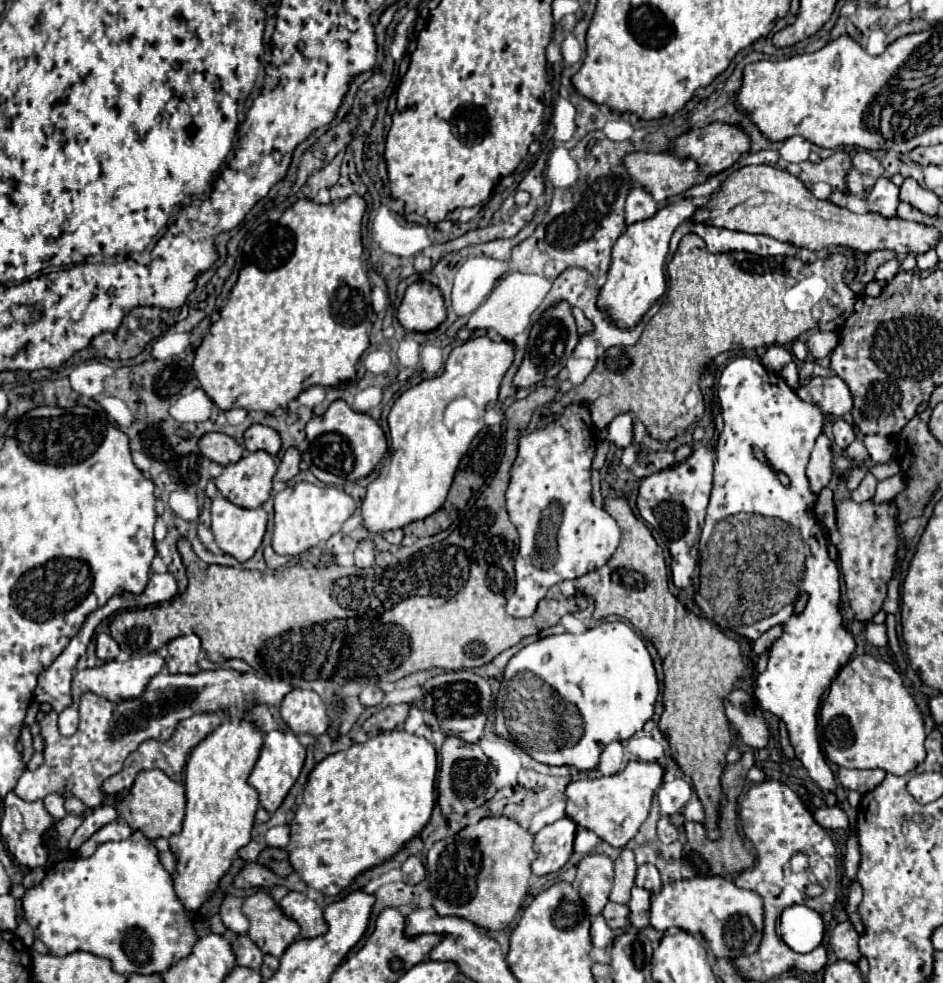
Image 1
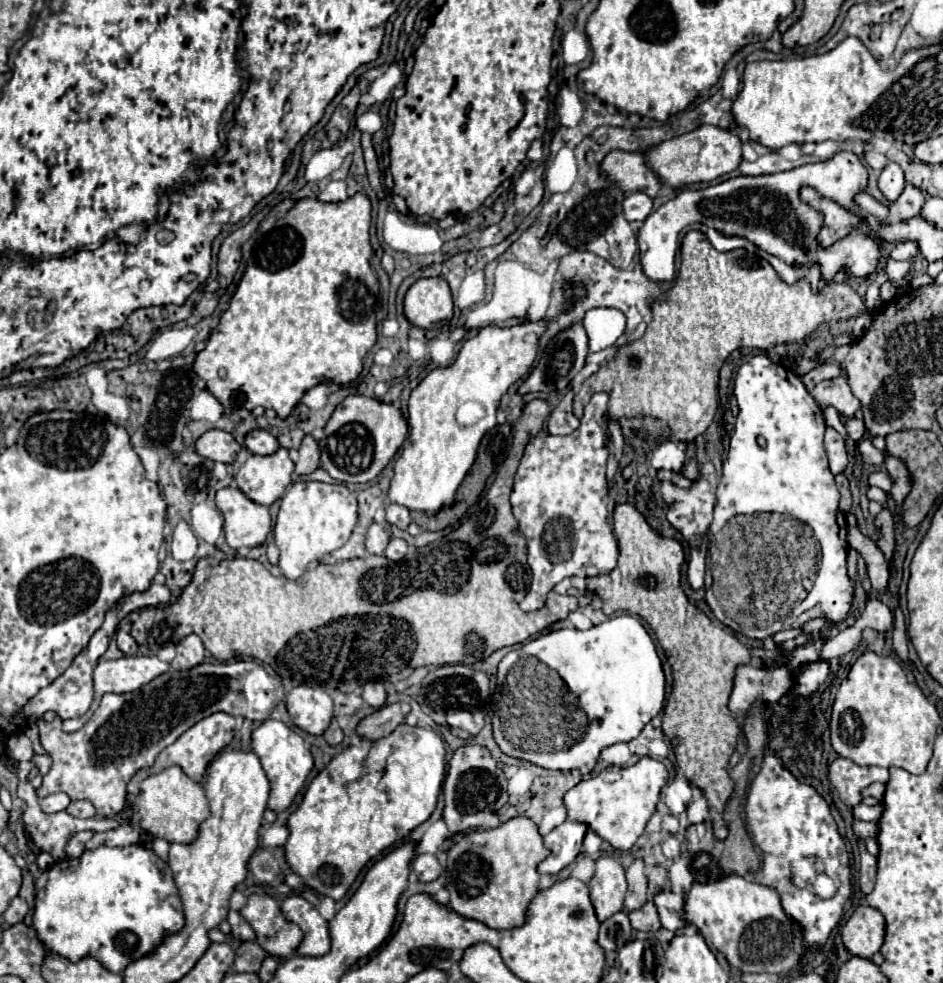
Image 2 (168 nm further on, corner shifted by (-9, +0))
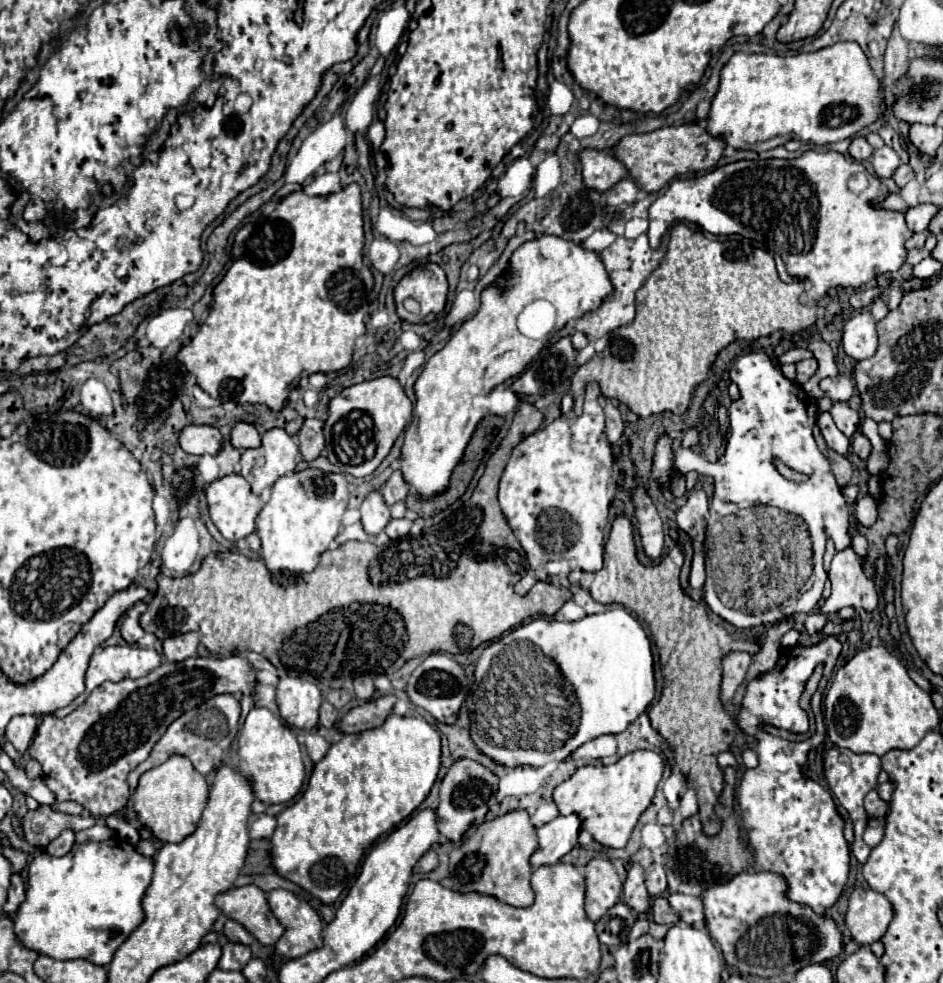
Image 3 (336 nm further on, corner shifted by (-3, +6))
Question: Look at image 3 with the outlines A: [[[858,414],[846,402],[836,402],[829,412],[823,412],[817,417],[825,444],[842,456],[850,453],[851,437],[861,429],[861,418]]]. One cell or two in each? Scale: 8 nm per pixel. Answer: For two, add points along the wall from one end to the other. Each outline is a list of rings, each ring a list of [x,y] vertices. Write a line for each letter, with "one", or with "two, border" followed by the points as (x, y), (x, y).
A: two, border (829, 412), (835, 425), (850, 438)

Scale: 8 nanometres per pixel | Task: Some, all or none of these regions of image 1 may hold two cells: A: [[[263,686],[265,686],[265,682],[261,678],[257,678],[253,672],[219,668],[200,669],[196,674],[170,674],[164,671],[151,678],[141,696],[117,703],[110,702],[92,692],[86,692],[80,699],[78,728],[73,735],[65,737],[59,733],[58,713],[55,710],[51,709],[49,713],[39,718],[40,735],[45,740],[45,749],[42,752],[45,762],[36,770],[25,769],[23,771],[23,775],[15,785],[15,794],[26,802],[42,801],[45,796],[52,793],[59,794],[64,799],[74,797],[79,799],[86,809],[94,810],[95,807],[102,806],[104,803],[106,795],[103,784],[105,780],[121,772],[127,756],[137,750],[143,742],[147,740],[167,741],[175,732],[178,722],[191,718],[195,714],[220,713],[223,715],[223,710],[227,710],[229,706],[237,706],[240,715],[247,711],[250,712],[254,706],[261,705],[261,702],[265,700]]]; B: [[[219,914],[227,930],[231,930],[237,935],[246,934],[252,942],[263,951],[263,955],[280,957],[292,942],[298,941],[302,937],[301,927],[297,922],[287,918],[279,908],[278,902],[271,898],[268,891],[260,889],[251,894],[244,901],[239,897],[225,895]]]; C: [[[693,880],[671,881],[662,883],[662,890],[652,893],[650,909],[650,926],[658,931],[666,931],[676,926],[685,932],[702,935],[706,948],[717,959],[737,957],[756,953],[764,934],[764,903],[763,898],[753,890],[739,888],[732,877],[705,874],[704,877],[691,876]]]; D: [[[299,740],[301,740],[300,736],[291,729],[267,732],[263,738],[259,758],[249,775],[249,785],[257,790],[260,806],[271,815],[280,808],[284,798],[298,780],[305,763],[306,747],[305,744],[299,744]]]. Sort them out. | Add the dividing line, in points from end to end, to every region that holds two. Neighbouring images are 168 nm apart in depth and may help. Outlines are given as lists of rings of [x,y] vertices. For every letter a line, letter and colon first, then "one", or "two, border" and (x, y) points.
A: one
B: two, border (242, 900), (240, 909), (248, 921), (247, 934)
C: one
D: one

